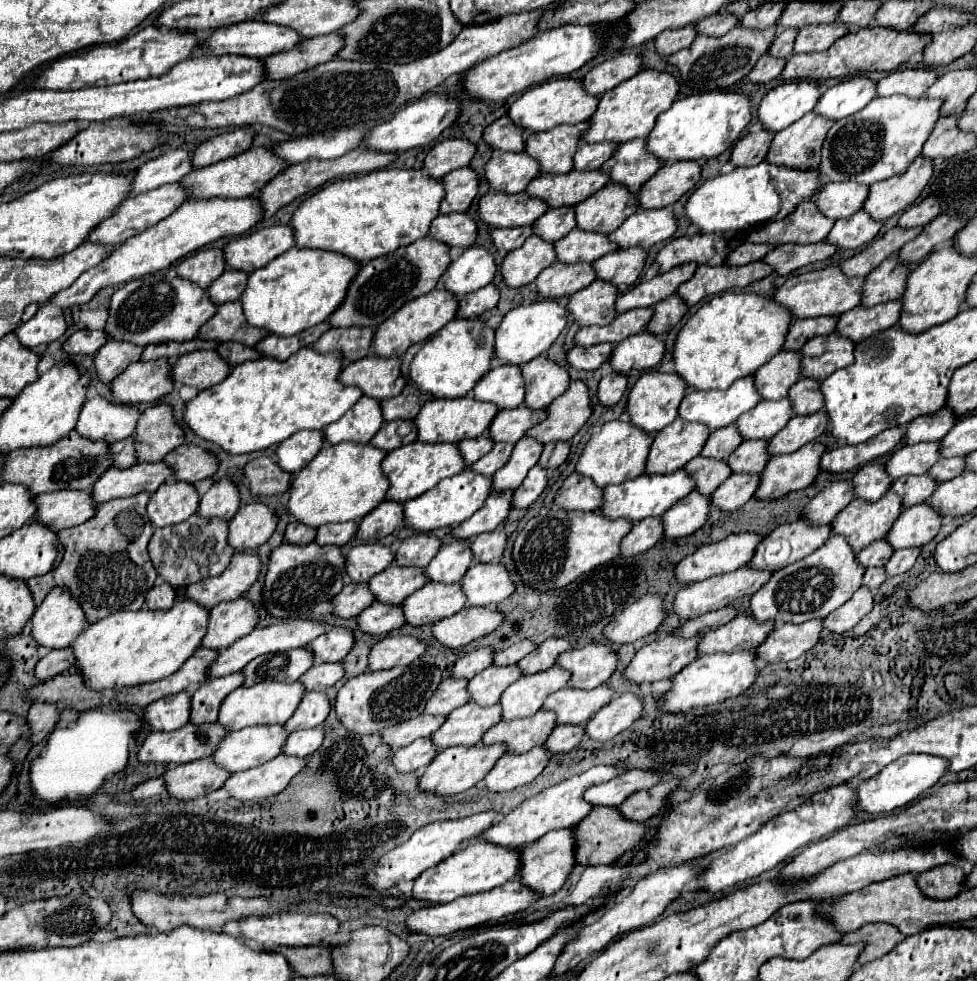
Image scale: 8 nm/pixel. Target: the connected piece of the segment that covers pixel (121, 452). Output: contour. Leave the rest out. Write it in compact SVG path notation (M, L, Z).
M132 436L130 438L124 438L120 442L112 442L110 444L110 454L112 454L114 468L120 468L122 470L122 468L130 468L132 464L136 464Z

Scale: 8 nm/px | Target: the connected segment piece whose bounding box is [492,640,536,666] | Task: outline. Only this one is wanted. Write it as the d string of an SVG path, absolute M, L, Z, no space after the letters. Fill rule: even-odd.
M524 640L524 642L518 642L518 644L512 644L510 648L506 650L500 650L500 652L494 652L494 666L512 666L516 664L518 660L522 660L528 652L532 652L536 646L530 642L530 640Z

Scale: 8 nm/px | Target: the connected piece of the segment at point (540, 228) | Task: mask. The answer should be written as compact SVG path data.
M552 208L532 224L532 232L550 244L566 236L572 228L576 228L574 208Z

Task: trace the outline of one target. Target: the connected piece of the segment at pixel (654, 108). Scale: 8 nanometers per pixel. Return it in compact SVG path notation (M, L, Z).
M654 70L638 72L630 80L618 84L616 88L604 92L600 96L596 112L592 114L592 118L588 118L590 126L580 134L580 142L586 142L586 144L594 144L594 142L622 144L622 142L630 142L636 138L644 138L652 130L656 116L672 106L676 94L678 94L678 80L674 76L670 76L666 72L664 74L654 72Z

